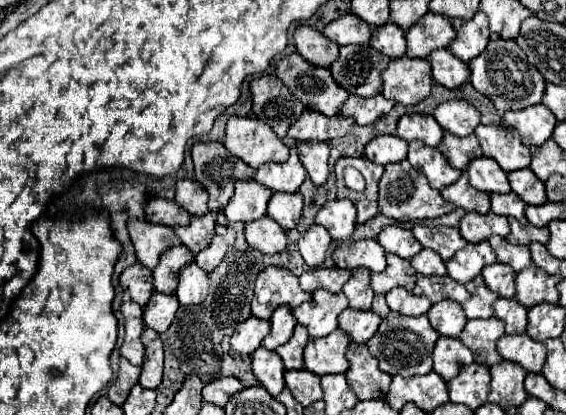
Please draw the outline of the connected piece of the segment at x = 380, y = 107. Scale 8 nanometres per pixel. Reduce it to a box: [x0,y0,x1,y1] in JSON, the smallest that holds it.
[342,95,394,125]

